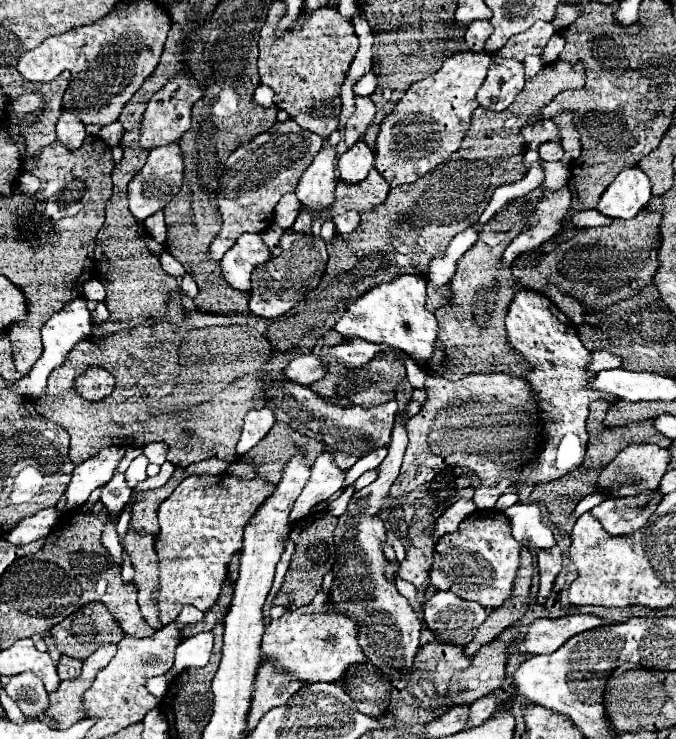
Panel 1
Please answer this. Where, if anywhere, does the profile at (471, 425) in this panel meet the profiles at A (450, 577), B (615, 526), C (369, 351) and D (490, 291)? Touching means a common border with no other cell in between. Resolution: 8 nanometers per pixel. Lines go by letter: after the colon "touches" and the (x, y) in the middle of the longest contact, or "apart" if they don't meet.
A: touches (486, 508)
B: apart
C: apart
D: touches (472, 373)

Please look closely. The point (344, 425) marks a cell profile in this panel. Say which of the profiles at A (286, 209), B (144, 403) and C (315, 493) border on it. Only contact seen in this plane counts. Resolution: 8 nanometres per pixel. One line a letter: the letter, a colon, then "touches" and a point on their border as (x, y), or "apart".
A: apart
B: touches (267, 382)
C: touches (333, 458)

